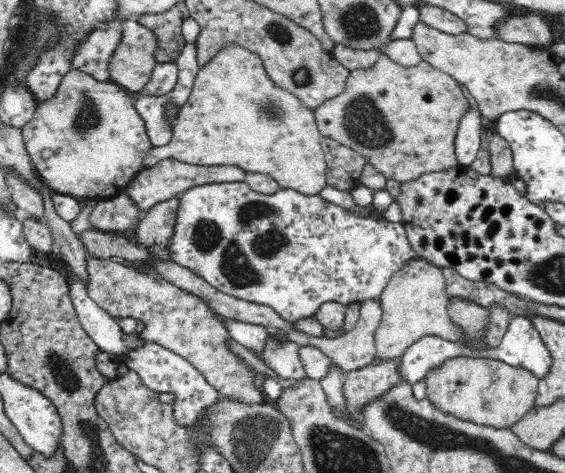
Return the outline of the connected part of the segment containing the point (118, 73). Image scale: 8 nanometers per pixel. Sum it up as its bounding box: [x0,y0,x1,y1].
[108,20,161,92]

